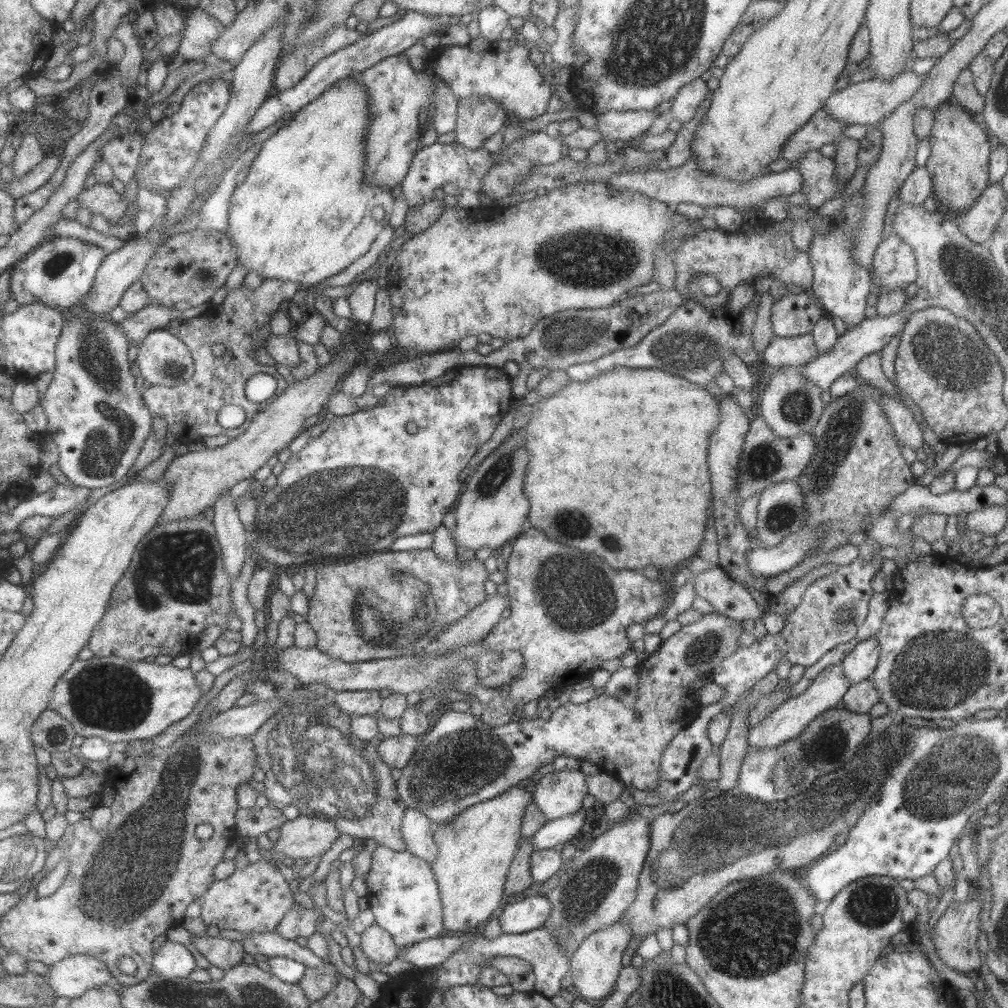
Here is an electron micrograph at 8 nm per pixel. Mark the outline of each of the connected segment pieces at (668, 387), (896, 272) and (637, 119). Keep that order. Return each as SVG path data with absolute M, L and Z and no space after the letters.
M613 367L585 382L570 381L565 389L533 404L531 419L523 428L525 448L531 454L529 470L525 471L523 479L523 492L531 506L527 516L529 523L533 528L541 530L549 540L557 540L583 552L591 552L617 570L638 571L645 566L654 566L657 569L672 565L682 566L686 559L689 560L695 552L698 552L699 544L705 534L707 504L711 500L709 472L707 472L707 442L717 425L719 425L719 408L715 397L703 387L661 370Z
M889 233L875 249L872 256L872 266L869 269L872 278L873 294L879 294L881 291L891 290L895 287L905 288L911 282L916 280L917 267L913 249L902 241L895 233Z
M608 110L596 117L595 130L601 134L602 141L612 141L615 143L637 139L647 133L647 129L652 120L656 120L658 116L663 114L656 114L656 112L649 112L648 110L633 110L633 111L614 111Z

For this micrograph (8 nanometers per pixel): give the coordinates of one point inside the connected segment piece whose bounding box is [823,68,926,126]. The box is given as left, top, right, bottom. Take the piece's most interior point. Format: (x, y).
(868, 102)

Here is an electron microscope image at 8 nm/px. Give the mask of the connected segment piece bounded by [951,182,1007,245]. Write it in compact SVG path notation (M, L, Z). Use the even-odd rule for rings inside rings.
M988 184L964 211L951 215L959 230L975 244L986 244L996 230L997 223L1003 216L1007 206L1007 198L1002 184Z

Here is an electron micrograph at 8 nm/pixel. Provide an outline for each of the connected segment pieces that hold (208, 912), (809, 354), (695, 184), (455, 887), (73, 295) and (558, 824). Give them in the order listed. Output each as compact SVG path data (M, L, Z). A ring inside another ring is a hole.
M263 858L247 863L241 870L235 869L225 880L214 880L198 902L201 906L200 918L204 925L246 934L273 932L283 914L291 910L291 906L296 903L278 868L273 868L271 863Z
M810 334L779 337L770 340L761 354L761 360L770 369L781 365L801 367L818 356L820 352Z
M691 155L682 165L674 168L656 167L648 172L636 171L619 173L613 175L607 182L611 189L621 191L633 191L668 206L675 206L679 203L697 204L697 206L730 206L747 210L747 207L759 205L767 200L783 195L791 195L799 192L799 185L802 181L798 169L785 169L779 173L766 173L763 176L756 176L749 182L735 182L728 178L713 176L710 173L699 170L694 163L694 156Z
M513 785L495 798L468 806L449 822L433 824L432 837L438 855L430 867L439 889L444 932L477 931L489 921L491 913L499 908L511 859L518 844L525 839L521 834L521 821L525 807L531 801L532 794L523 787Z
M68 235L53 236L51 240L42 241L13 266L8 284L11 298L19 305L44 302L65 314L74 305L82 306L85 293L105 255L102 248Z
M576 810L553 820L546 820L545 824L531 836L531 844L534 849L551 849L555 844L566 845L578 837L580 828L585 820L585 812Z

